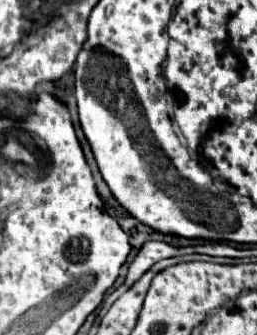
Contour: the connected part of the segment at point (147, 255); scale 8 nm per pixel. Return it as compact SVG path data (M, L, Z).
M158 240L146 242L146 244L140 248L140 252L138 252L138 256L134 258L134 262L130 264L128 276L126 276L124 284L122 284L120 288L116 288L116 290L106 298L104 308L108 308L118 296L122 296L148 268L152 268L152 264L156 264L158 260L170 258L170 256L180 256L180 254L182 254L182 248L174 248L174 246L166 244L166 242L158 242Z

